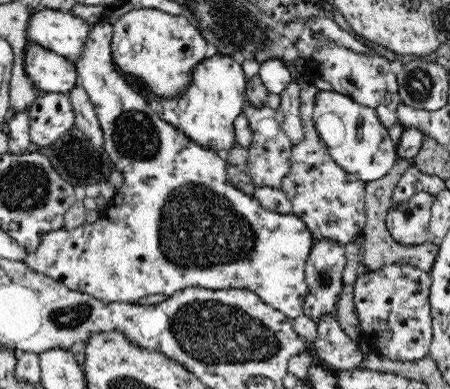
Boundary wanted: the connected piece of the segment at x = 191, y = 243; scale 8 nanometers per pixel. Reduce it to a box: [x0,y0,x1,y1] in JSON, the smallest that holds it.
[25,21,314,319]

